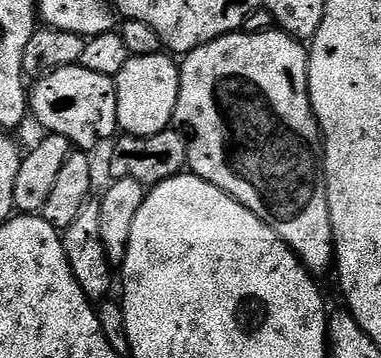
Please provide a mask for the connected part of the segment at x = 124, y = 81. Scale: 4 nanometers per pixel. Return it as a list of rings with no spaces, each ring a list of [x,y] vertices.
[[[169,54],[130,56],[127,66],[117,75],[117,127],[127,136],[150,136],[172,125],[175,102],[179,102],[178,61]]]

